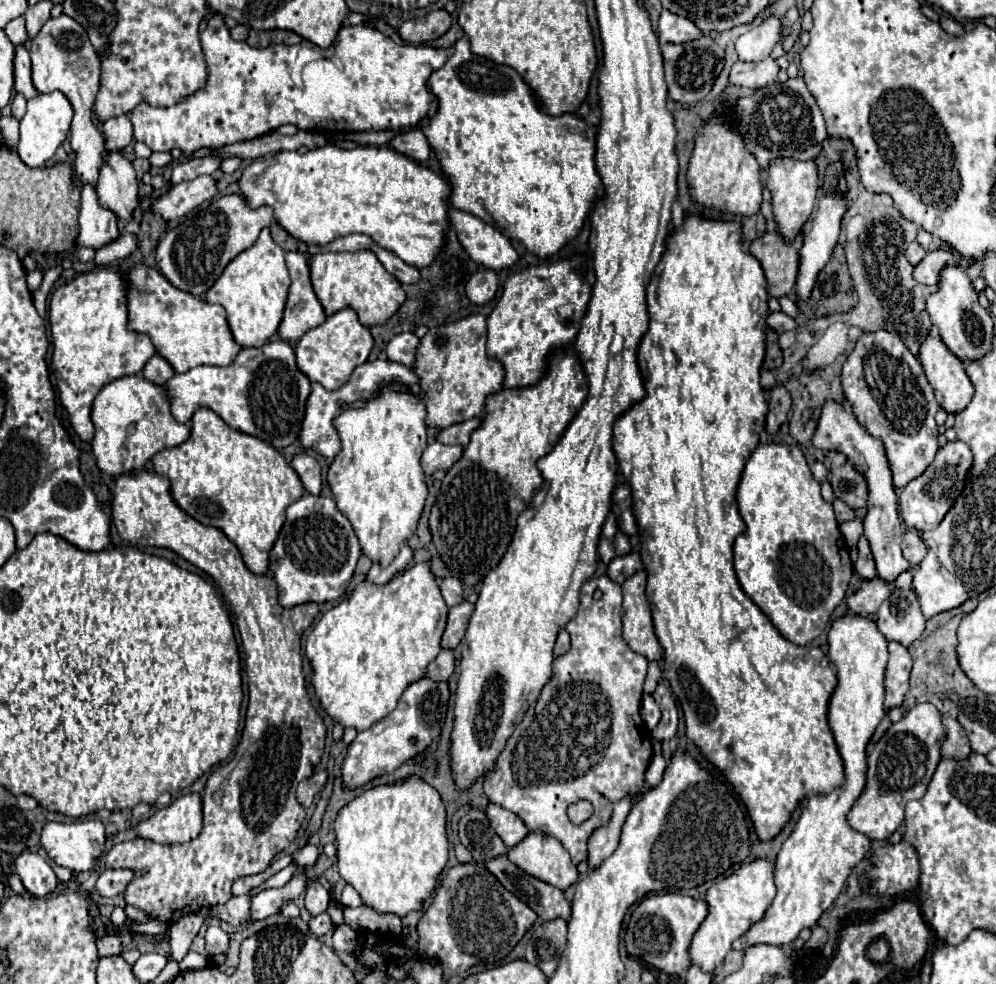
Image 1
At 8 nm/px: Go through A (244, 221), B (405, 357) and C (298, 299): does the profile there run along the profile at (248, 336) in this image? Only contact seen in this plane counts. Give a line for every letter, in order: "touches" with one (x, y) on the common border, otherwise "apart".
A: touches (234, 258)
B: apart
C: touches (287, 291)

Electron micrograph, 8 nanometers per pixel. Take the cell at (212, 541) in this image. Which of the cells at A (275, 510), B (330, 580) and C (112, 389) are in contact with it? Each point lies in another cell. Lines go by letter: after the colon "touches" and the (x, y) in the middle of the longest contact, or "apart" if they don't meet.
A: touches (207, 524)
B: touches (279, 601)
C: touches (128, 472)

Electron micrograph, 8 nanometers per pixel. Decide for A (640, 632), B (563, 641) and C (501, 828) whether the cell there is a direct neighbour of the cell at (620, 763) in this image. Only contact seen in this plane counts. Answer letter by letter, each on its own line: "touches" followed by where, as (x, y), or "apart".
A: touches (622, 632)
B: touches (570, 644)
C: touches (512, 812)

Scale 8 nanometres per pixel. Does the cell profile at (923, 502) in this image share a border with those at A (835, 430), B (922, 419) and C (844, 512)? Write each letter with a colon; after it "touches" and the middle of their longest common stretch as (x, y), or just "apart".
A: touches (899, 513)
B: touches (923, 471)
C: apart

